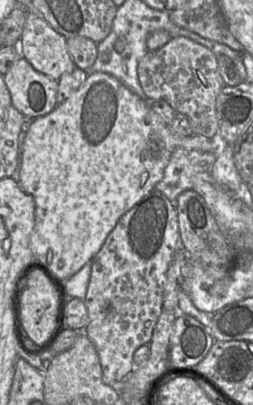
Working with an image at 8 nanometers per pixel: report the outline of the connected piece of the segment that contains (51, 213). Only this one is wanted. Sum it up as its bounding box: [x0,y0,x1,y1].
[20,72,229,283]

